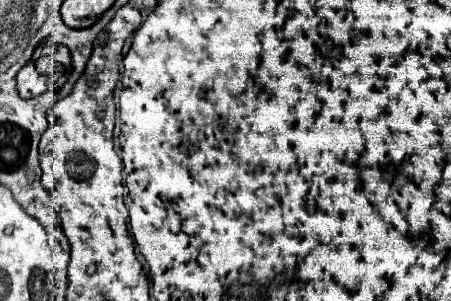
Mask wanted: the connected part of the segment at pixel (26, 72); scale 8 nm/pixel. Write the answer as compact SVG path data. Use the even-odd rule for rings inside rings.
M41 44L35 49L30 62L18 72L16 76L16 82L18 82L18 94L22 98L34 98L34 96L40 96L48 90L46 86L46 78L40 76L34 68L34 60L41 57Z

